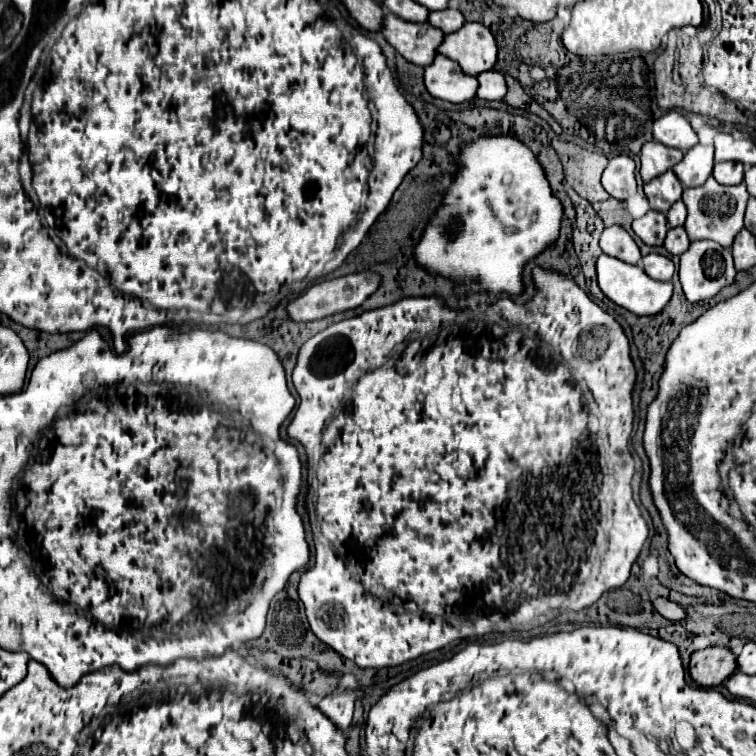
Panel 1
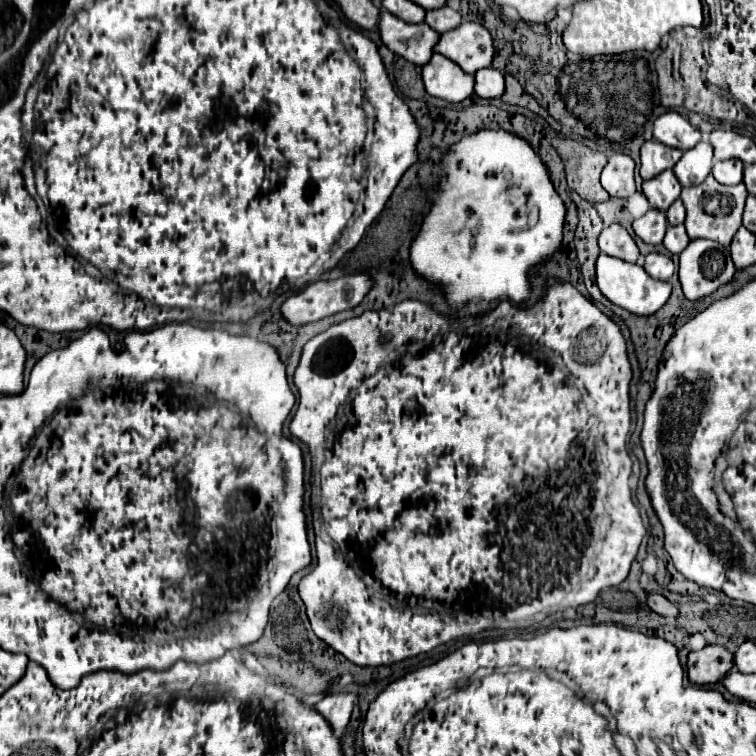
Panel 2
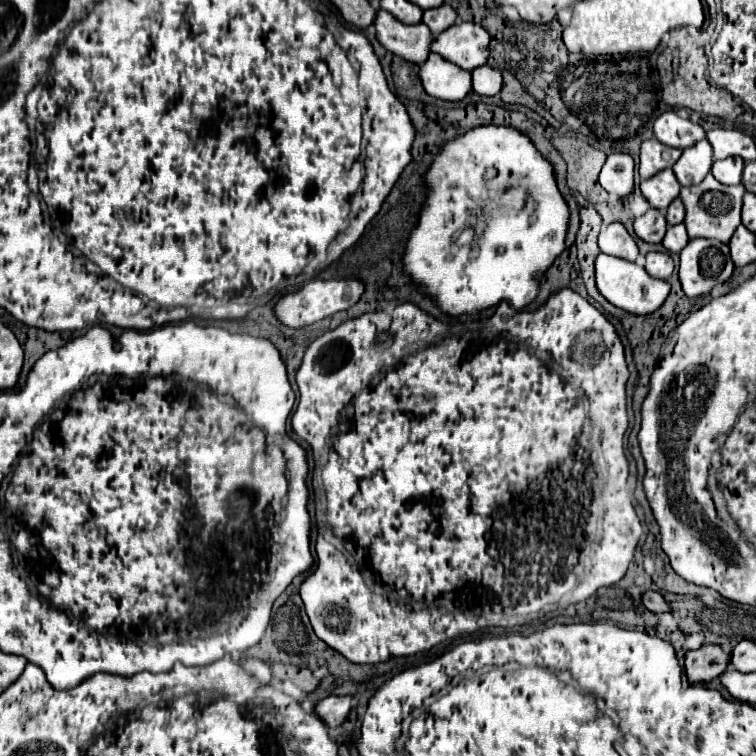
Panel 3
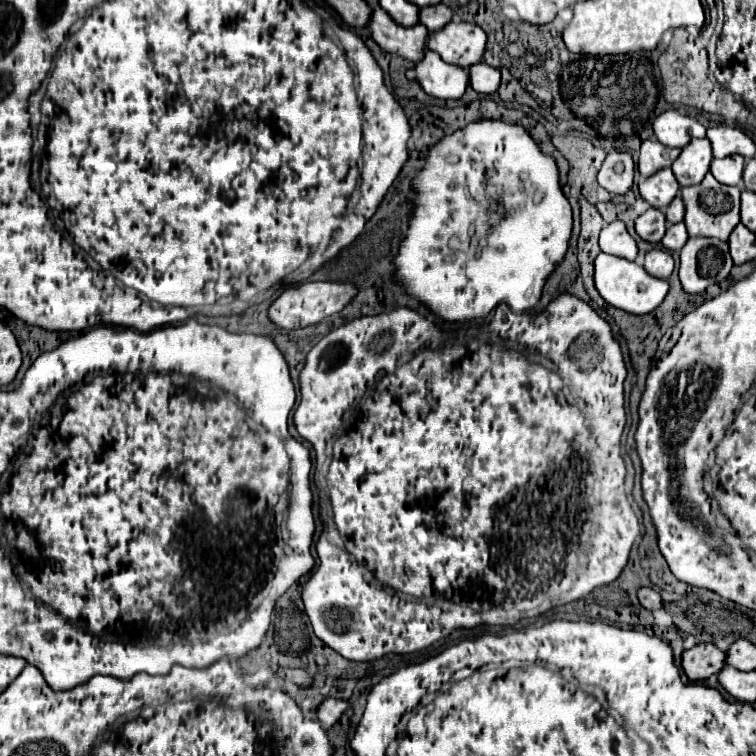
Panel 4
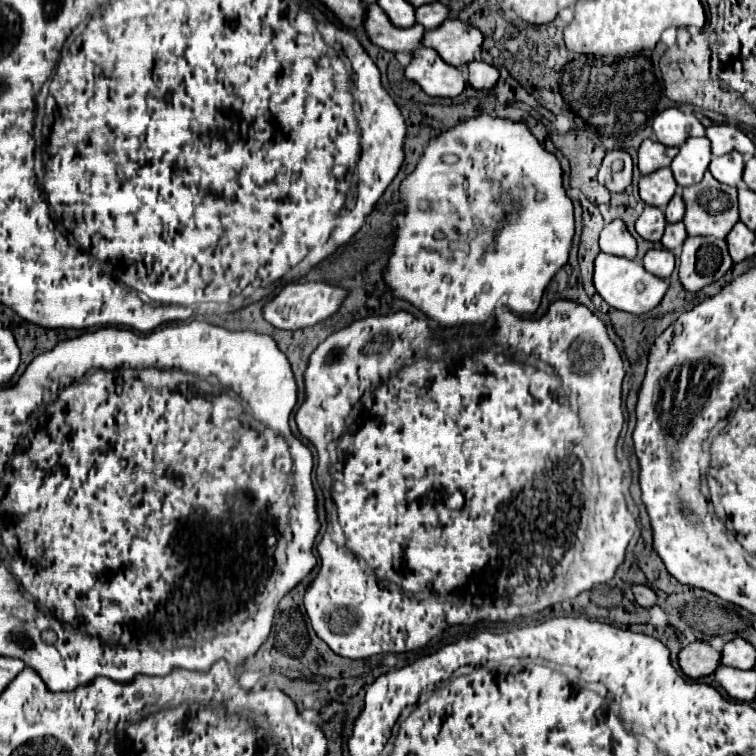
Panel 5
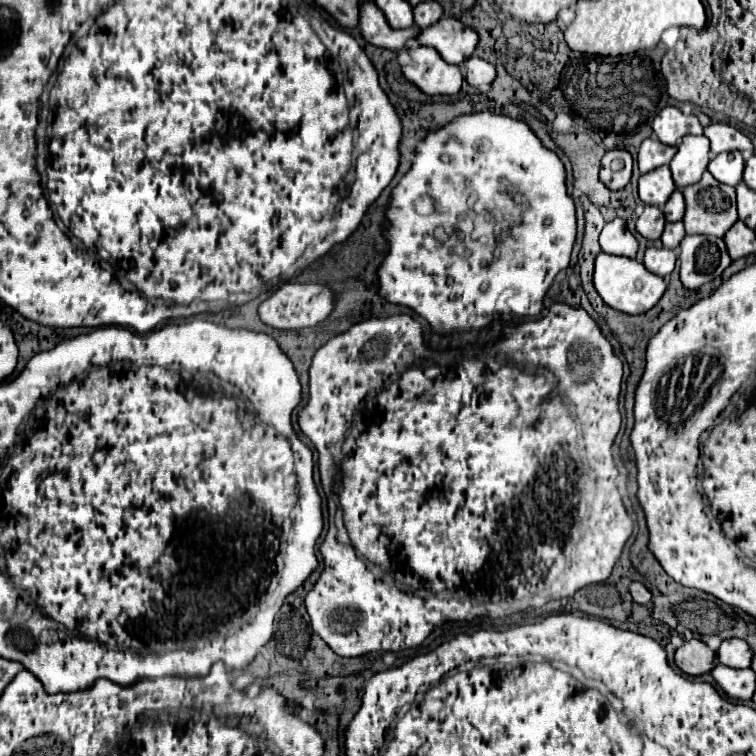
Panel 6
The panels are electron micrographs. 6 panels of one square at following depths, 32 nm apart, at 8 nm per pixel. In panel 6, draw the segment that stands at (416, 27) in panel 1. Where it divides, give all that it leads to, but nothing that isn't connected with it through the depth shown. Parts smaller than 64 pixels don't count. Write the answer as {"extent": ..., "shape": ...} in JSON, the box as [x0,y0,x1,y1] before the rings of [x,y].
{"extent":[360,2,418,50],"shape":[[[360,2],[360,26],[362,38],[374,46],[390,48],[390,50],[404,50],[408,42],[414,40],[418,30],[392,30],[374,2]]]}

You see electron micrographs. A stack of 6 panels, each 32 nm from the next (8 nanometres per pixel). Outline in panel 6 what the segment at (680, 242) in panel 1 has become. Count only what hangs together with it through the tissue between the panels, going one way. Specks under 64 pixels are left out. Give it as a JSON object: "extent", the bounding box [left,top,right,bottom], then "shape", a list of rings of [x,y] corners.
{"extent":[660,222,686,250],"shape":[[[668,222],[660,240],[662,240],[662,244],[666,248],[676,250],[680,246],[680,242],[682,242],[684,236],[686,236],[686,232],[684,232],[684,224],[682,222]]]}

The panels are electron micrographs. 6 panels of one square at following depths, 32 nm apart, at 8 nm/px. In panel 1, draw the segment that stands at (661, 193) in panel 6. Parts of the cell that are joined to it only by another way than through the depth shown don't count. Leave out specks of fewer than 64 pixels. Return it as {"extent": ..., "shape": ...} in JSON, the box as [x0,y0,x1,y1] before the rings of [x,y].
{"extent":[644,170,684,212],"shape":[[[668,170],[668,172],[660,174],[658,178],[644,184],[644,194],[646,194],[650,206],[658,212],[668,212],[668,208],[676,200],[680,200],[682,190],[684,188],[672,170]]]}

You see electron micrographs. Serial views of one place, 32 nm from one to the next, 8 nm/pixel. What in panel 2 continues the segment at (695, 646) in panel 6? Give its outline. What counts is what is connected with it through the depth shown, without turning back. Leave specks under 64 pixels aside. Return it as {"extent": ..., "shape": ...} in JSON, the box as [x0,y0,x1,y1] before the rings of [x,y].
{"extent":[688,646,734,684],"shape":[[[704,646],[698,652],[688,654],[688,678],[694,684],[712,684],[724,678],[734,660],[732,654],[722,646]]]}

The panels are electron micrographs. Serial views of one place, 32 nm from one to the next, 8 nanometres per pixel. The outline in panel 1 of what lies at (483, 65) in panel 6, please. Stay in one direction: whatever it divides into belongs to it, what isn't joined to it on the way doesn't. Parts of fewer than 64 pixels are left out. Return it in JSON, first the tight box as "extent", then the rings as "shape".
{"extent":[478,70,506,100],"shape":[[[498,70],[480,72],[478,78],[478,96],[482,100],[502,100],[506,94],[506,82],[504,76]]]}

